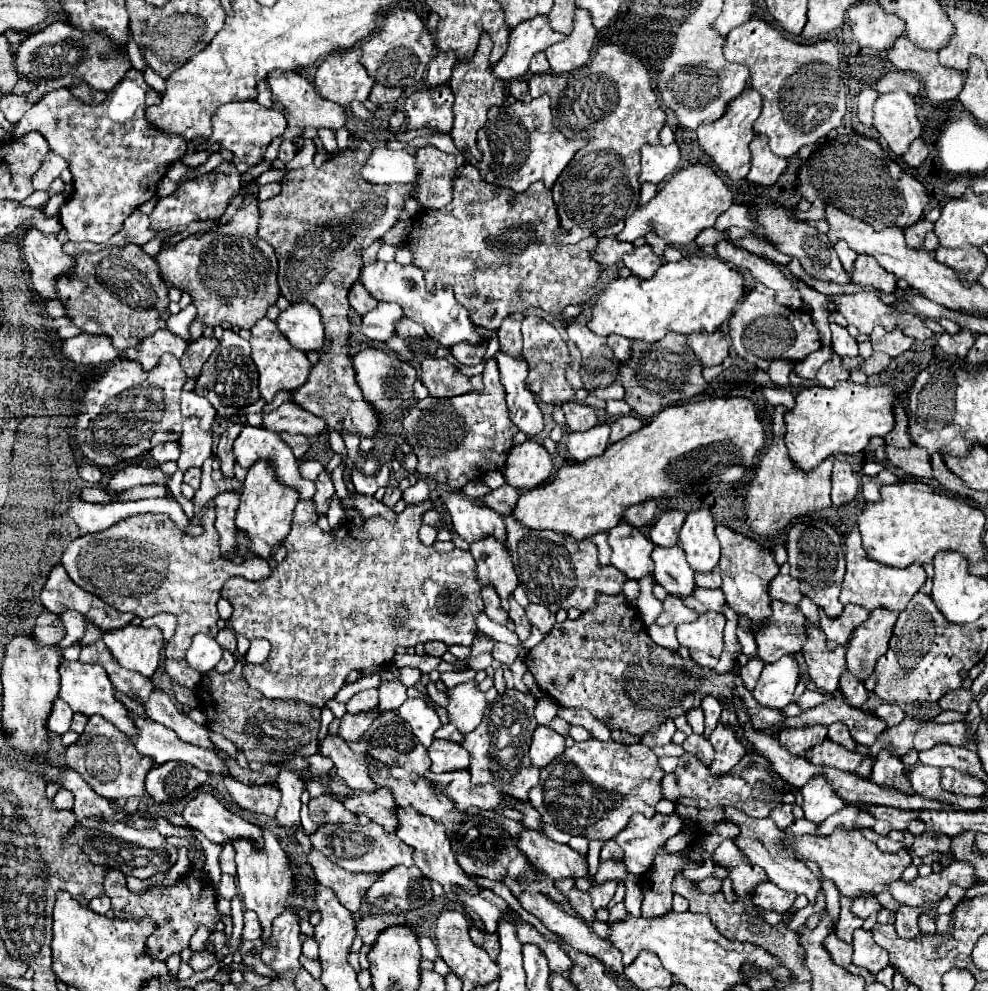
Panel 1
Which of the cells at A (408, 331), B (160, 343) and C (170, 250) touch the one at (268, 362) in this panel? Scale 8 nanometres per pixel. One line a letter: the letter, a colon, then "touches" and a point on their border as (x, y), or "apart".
A: apart
B: apart
C: touches (257, 320)

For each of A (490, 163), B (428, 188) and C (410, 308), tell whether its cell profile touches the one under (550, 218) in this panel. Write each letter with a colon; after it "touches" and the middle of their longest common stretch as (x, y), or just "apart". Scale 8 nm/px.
A: touches (504, 187)
B: touches (451, 190)
C: touches (465, 309)

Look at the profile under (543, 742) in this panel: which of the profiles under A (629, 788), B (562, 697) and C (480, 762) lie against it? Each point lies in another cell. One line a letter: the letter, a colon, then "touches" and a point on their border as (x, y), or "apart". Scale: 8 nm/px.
A: touches (554, 759)
B: apart
C: touches (529, 748)

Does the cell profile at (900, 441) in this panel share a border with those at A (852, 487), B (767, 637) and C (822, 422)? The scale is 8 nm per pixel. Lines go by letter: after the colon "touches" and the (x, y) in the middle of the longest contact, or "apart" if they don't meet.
A: apart
B: apart
C: touches (893, 423)

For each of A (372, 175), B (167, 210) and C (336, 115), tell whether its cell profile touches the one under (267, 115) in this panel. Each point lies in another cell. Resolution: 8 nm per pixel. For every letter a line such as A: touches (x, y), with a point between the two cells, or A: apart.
A: apart
B: touches (235, 170)
C: touches (286, 125)

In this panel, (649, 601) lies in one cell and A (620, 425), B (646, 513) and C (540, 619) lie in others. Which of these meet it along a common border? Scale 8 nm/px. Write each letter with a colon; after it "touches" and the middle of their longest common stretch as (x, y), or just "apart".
A: apart
B: apart
C: apart

